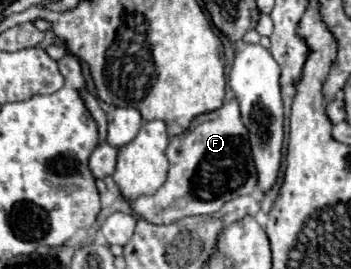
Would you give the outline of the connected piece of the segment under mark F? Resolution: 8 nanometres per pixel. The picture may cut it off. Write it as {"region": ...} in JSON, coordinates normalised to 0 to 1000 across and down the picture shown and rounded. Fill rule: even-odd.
{"region":[[[672,368],[644,375],[615,413],[553,435],[530,494],[484,517],[473,576],[484,599],[473,680],[439,725],[387,740],[370,762],[382,792],[427,829],[479,836],[536,799],[615,792],[644,747],[678,725],[712,725],[729,695],[707,487],[684,442]]]}

